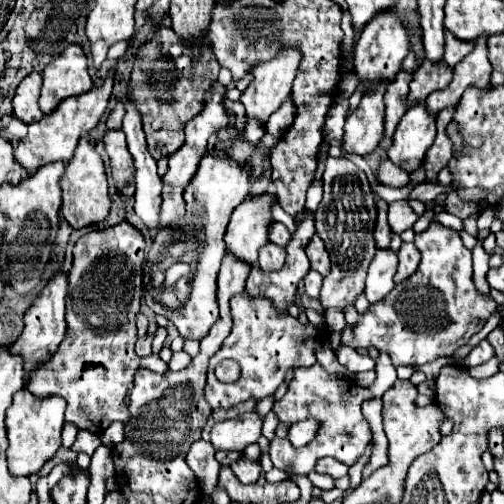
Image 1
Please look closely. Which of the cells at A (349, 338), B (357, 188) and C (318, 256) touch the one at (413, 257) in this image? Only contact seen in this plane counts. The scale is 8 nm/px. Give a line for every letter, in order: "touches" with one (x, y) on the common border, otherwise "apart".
A: touches (418, 263)
B: apart
C: apart

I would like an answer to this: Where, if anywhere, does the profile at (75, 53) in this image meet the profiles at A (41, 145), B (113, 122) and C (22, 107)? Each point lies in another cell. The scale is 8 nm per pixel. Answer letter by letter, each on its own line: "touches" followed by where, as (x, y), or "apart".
A: touches (66, 99)
B: apart
C: touches (39, 95)

